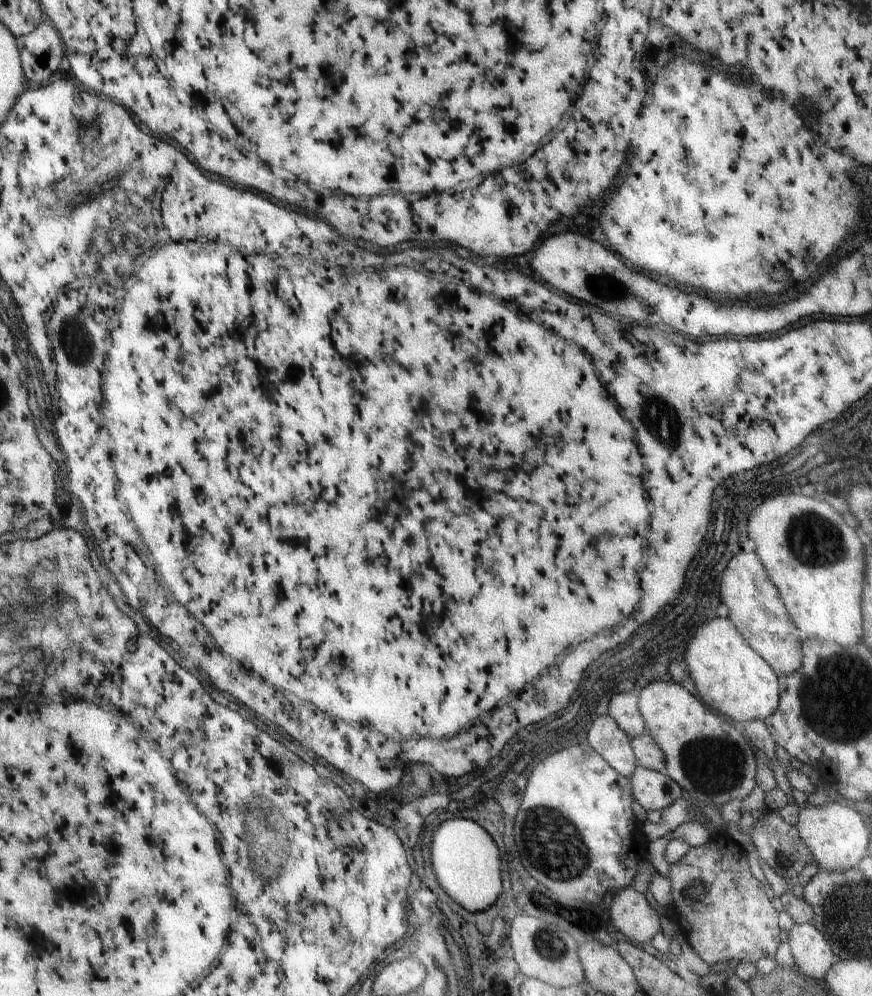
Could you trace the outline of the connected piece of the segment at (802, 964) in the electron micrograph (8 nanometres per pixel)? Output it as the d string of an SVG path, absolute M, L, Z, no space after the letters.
M810 922L794 923L786 933L794 964L803 974L821 980L829 966L839 960Z

